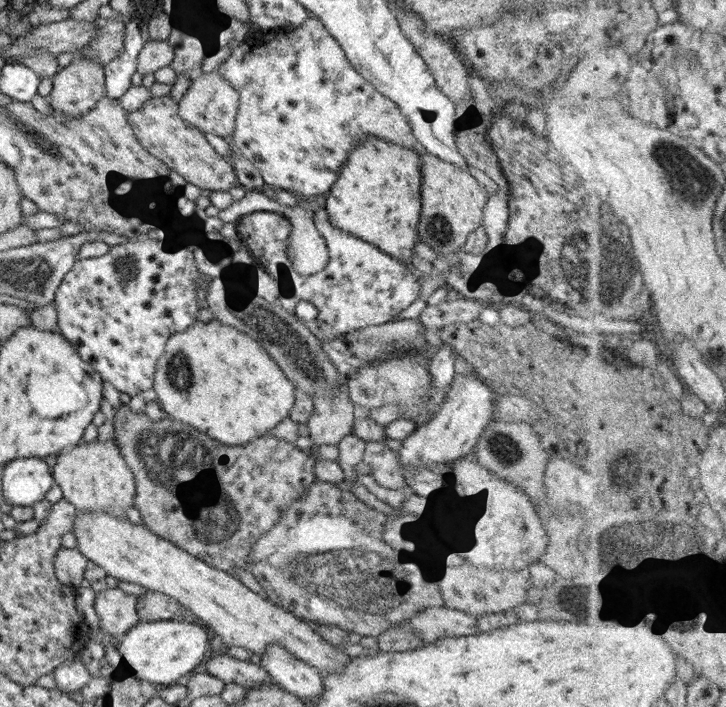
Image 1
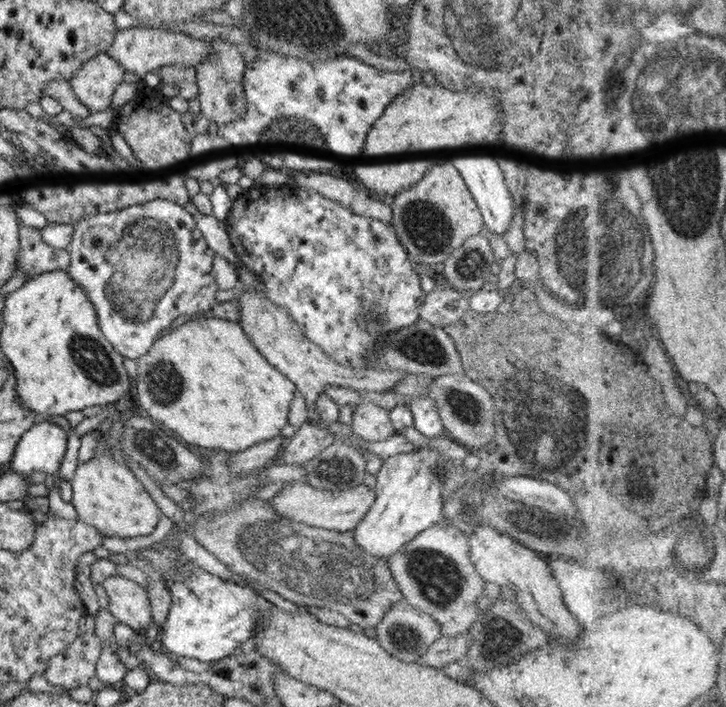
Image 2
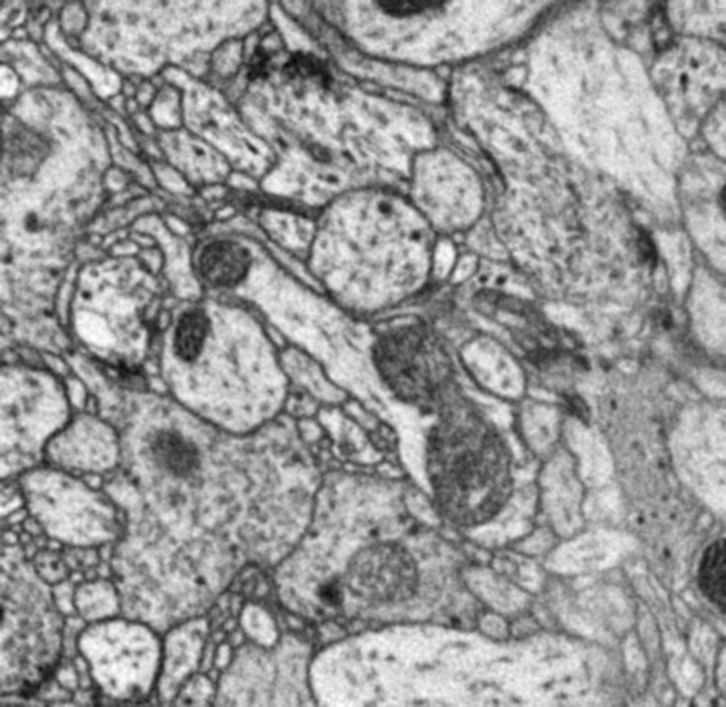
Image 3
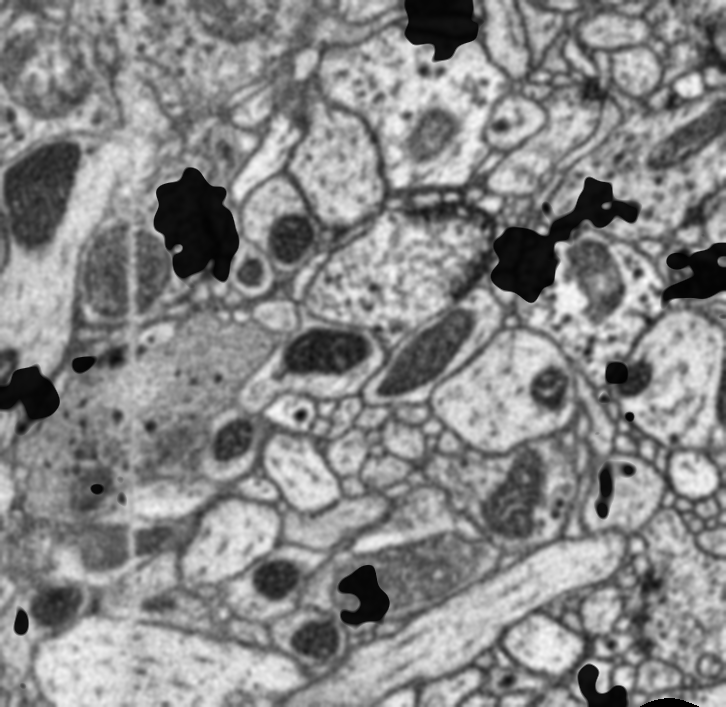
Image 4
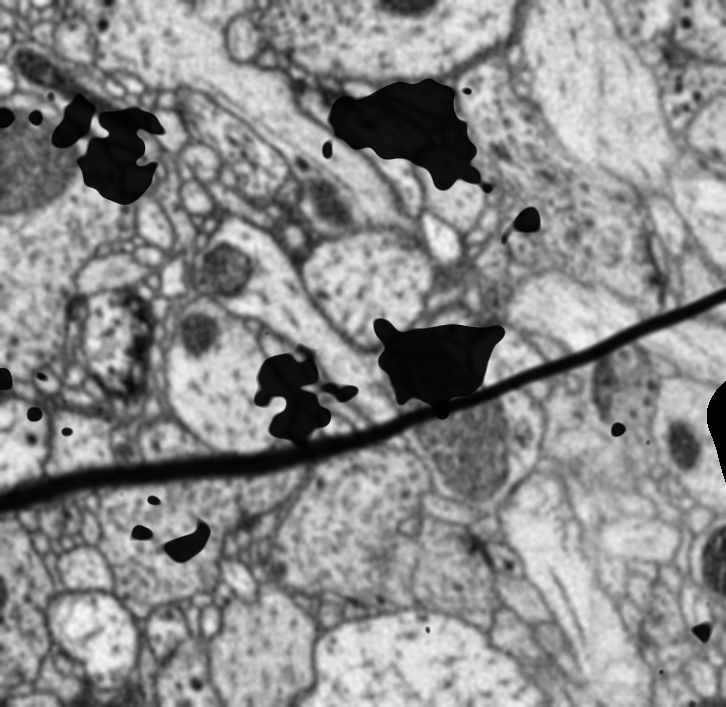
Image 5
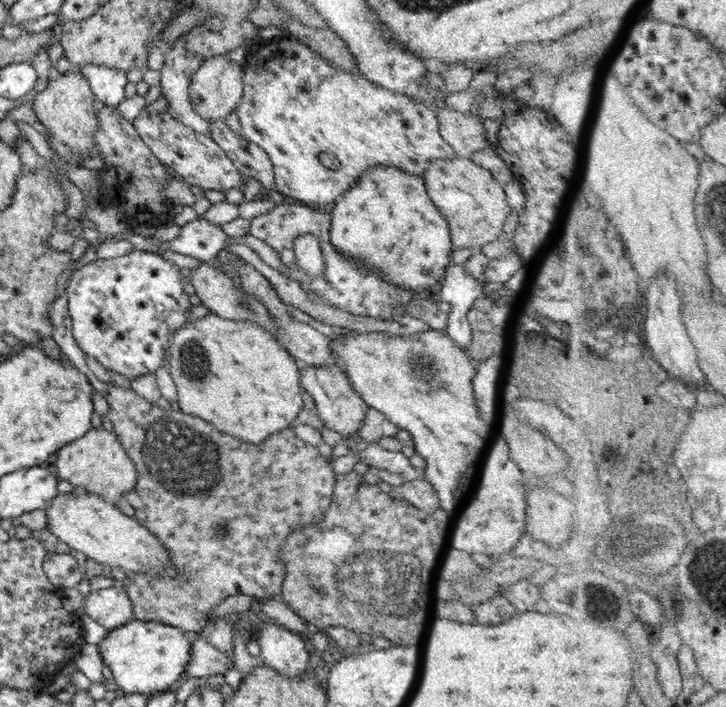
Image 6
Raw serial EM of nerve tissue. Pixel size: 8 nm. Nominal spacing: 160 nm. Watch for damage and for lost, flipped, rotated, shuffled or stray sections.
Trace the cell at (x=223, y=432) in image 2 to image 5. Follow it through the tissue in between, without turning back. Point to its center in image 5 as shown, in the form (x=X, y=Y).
(x=217, y=380)

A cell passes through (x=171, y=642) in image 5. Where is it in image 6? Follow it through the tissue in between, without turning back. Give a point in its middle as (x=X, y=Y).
(x=205, y=662)

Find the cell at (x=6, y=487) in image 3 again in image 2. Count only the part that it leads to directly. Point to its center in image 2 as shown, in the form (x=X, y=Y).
(x=42, y=449)

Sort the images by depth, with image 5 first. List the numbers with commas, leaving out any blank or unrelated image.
5, 3, 6, 1, 4, 2

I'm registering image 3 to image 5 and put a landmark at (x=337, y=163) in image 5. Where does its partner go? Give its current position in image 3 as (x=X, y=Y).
(x=335, y=156)

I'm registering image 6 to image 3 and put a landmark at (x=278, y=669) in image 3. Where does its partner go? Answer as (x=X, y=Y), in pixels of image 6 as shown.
(x=290, y=673)

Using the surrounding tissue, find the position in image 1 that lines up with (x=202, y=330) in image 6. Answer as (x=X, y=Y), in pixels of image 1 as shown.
(x=194, y=327)

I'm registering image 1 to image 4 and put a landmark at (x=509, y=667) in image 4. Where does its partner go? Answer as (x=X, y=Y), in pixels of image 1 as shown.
(x=216, y=667)

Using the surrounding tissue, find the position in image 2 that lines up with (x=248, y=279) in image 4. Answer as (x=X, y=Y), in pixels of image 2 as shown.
(x=476, y=266)

